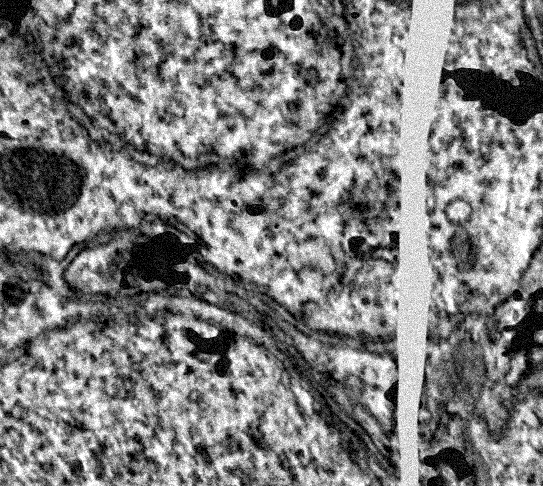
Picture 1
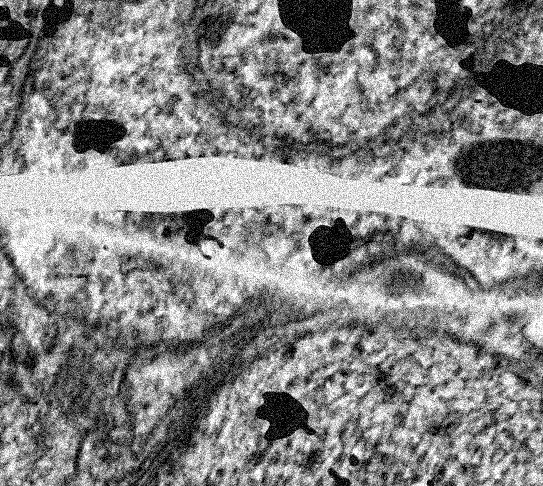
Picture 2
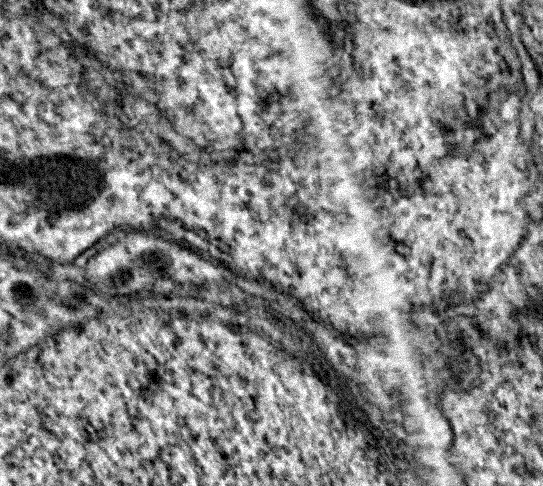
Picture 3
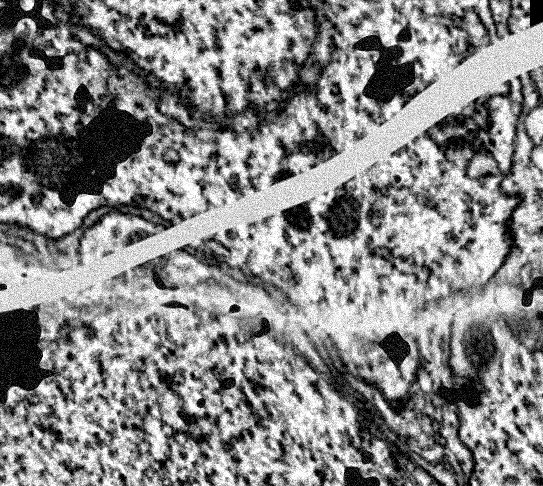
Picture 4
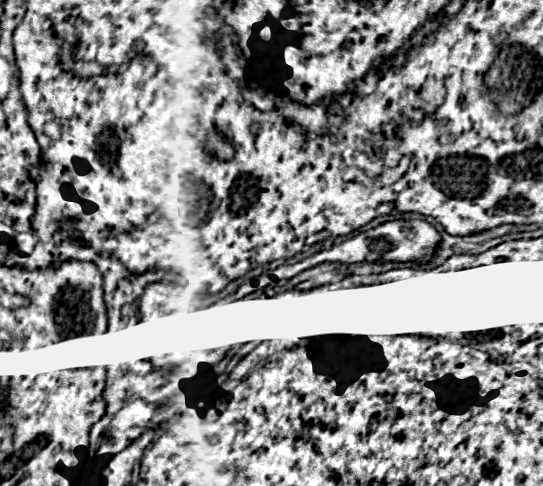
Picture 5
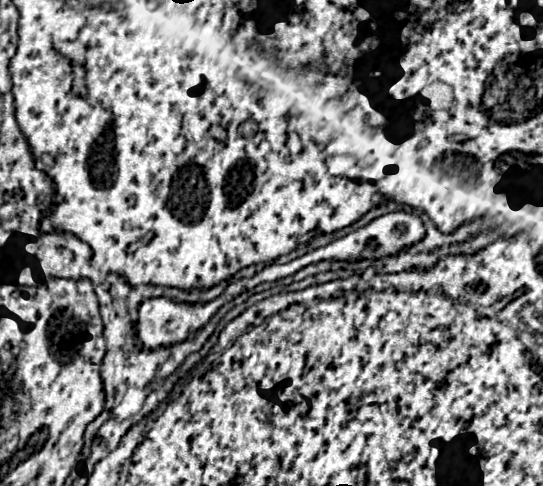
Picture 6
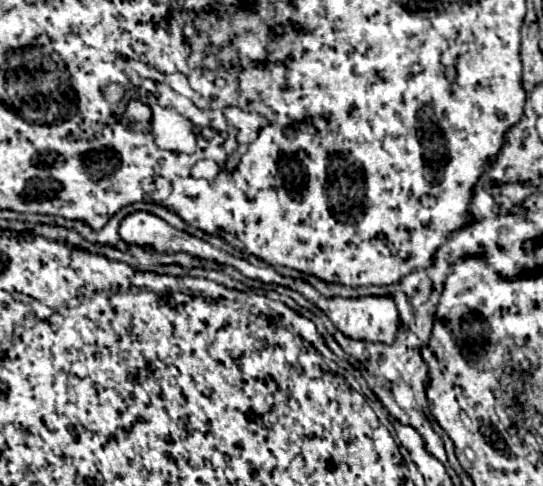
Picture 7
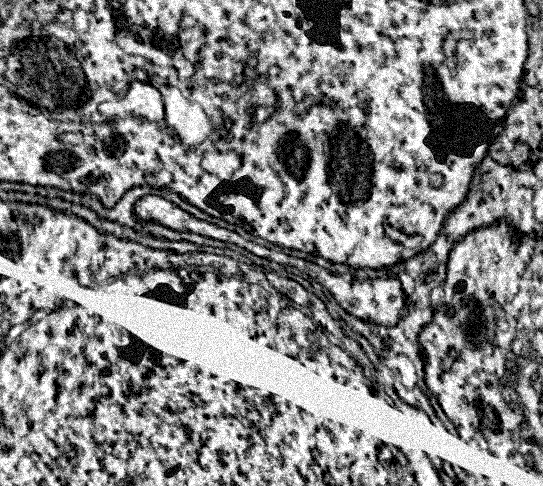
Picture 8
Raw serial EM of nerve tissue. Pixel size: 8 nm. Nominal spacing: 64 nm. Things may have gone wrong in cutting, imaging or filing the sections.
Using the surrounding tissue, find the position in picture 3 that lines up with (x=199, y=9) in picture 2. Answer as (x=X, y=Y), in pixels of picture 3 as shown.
(x=350, y=12)

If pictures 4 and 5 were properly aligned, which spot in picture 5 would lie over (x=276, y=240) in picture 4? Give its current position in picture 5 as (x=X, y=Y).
(x=262, y=228)

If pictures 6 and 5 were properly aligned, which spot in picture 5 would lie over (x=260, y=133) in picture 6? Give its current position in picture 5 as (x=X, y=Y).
(x=266, y=134)

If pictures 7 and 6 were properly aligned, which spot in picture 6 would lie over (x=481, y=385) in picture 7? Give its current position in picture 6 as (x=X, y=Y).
(x=54, y=381)

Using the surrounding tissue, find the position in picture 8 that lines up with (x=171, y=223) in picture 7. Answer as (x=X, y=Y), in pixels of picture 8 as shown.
(x=176, y=211)

